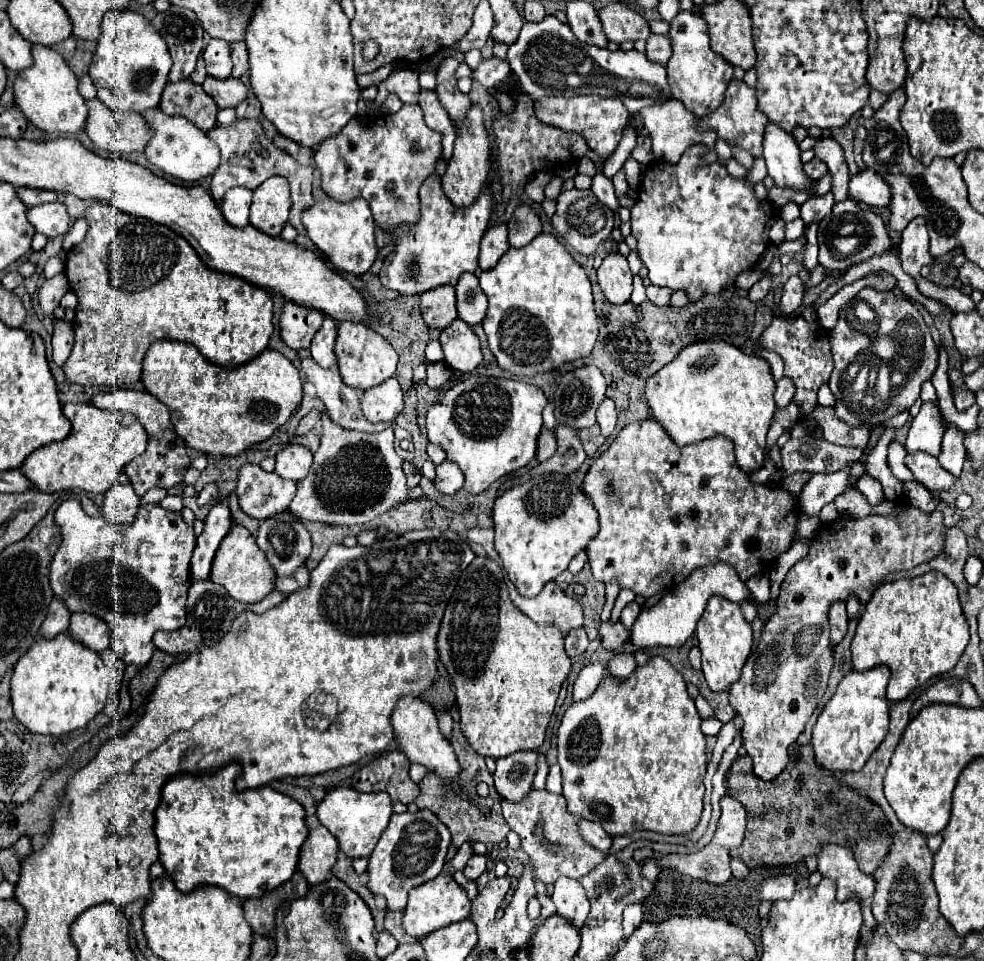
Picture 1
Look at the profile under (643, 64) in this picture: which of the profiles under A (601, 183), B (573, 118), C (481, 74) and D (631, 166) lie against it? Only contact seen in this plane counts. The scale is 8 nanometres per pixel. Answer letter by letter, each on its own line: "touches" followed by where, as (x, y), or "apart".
A: apart
B: touches (589, 94)
C: touches (509, 66)
D: apart

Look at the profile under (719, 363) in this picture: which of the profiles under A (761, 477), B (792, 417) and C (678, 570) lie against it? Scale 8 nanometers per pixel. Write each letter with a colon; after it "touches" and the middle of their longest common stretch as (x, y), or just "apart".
A: touches (759, 469)
B: touches (767, 433)
C: touches (700, 440)

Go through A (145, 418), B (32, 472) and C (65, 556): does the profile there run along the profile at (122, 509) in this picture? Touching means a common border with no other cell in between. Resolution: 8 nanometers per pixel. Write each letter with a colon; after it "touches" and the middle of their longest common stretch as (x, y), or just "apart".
A: touches (134, 490)
B: touches (109, 487)
C: touches (121, 523)

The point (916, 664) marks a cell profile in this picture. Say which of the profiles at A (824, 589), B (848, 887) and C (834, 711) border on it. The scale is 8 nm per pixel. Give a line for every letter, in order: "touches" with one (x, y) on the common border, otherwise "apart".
A: touches (873, 591)
B: apart
C: touches (888, 678)

